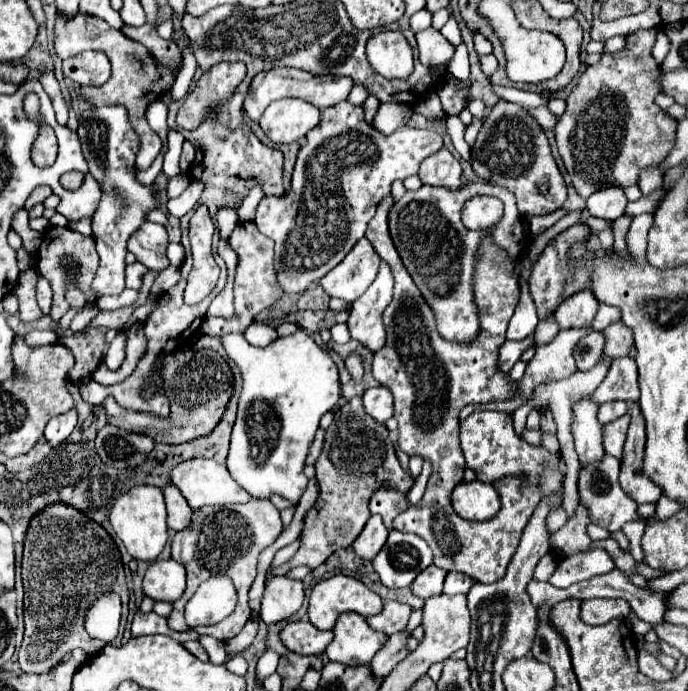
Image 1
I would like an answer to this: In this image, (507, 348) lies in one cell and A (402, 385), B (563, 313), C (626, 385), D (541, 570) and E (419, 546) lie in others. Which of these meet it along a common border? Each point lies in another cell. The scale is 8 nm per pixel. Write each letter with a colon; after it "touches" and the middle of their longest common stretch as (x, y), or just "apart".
A: touches (497, 359)
B: apart
C: apart
D: apart
E: apart

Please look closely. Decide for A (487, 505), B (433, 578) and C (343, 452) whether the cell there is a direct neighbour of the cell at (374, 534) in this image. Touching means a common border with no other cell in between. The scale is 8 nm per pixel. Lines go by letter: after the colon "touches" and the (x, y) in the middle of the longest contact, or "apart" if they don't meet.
A: apart
B: apart
C: touches (361, 530)

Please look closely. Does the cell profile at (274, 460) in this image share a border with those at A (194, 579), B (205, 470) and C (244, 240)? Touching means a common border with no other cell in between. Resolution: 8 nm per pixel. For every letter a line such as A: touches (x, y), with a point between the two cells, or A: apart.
A: touches (260, 499)
B: touches (237, 481)
C: touches (230, 331)

